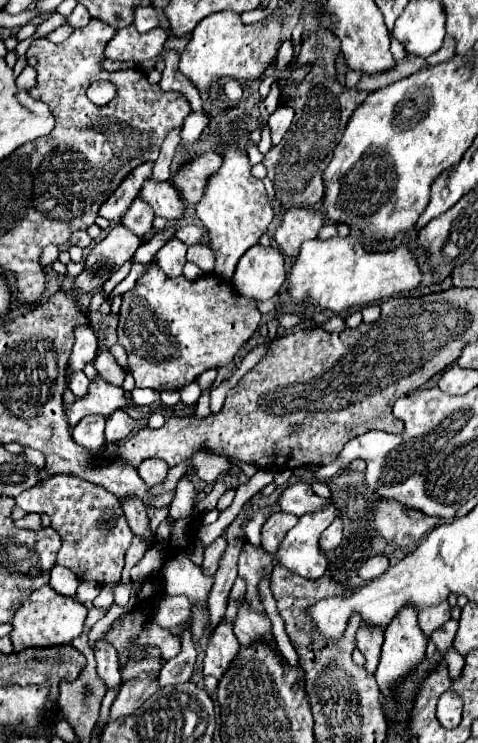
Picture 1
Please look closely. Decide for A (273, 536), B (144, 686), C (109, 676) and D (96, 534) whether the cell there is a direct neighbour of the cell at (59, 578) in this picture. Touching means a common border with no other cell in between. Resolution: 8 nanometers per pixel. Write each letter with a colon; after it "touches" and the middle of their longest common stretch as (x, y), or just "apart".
A: apart
B: apart
C: apart
D: touches (69, 570)

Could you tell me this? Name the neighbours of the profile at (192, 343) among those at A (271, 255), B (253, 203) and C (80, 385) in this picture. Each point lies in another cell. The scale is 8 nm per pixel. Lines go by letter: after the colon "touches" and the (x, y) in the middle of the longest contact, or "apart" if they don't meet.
A: touches (244, 296)
B: touches (221, 277)
C: apart

